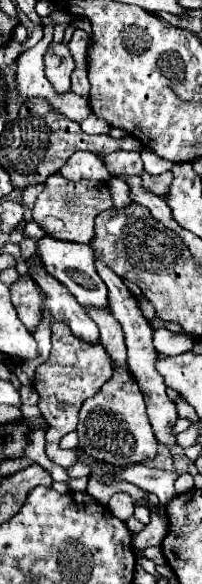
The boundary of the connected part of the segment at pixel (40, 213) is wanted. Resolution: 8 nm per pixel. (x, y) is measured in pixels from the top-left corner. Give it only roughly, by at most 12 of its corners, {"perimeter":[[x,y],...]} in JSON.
{"perimeter":[[46,179],[34,221],[54,239],[90,243],[114,207],[106,183]]}

